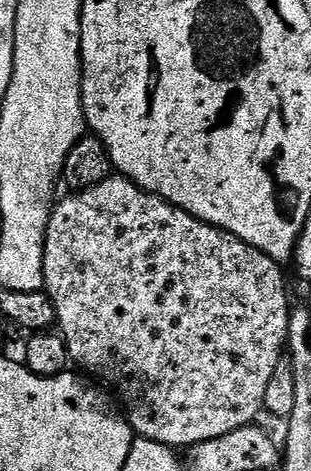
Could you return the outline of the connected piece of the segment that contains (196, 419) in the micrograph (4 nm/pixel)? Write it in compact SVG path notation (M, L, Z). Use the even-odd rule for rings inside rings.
M113 174L108 179L96 184L92 188L73 191L72 196L68 196L64 201L57 203L52 210L52 217L48 219L48 229L44 235L44 286L43 291L52 299L52 305L56 311L56 324L58 331L63 336L66 346L68 347L68 358L73 365L76 364L80 368L85 368L92 376L97 376L100 380L105 380L114 391L120 395L120 400L124 403L122 407L123 415L126 417L128 424L131 426L133 433L137 437L153 440L159 444L166 444L173 450L187 450L193 444L201 444L202 442L210 442L214 438L222 438L222 434L230 434L239 428L249 427L253 423L252 420L256 415L261 415L264 399L266 398L266 385L269 384L270 378L274 375L276 367L282 363L282 357L286 352L288 342L288 314L290 311L290 303L288 304L288 292L284 289L284 276L281 265L272 260L256 248L252 248L246 242L242 242L236 236L231 236L225 232L223 228L216 228L213 224L207 224L192 216L189 212L184 212L180 208L175 208L169 200L164 200L161 196L155 196L152 192L148 192L144 188L140 188L133 180L129 180L127 176Z

